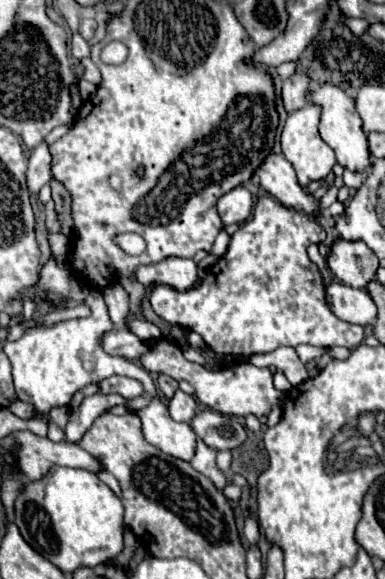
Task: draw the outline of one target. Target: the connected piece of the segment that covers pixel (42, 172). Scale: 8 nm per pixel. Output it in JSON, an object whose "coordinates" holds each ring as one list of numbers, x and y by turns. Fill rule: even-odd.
{"coordinates":[[42,142,40,146,36,146,30,154,30,160,28,160,28,188,34,194,38,194,38,190,44,186,44,184,50,184,52,180,52,170,50,170,50,162,52,162,52,154,50,154,50,148,46,142]]}

